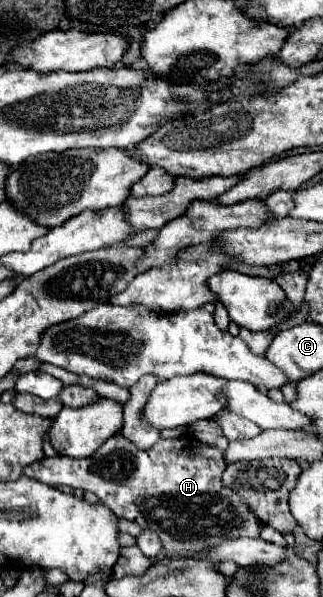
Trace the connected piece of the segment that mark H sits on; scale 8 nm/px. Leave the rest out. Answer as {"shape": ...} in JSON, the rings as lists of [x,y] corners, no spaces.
{"shape":[[[120,433],[110,437],[94,455],[86,459],[70,459],[70,457],[44,457],[24,469],[24,475],[42,481],[52,487],[68,485],[72,489],[82,489],[98,495],[98,499],[116,515],[128,521],[138,523],[142,529],[152,529],[160,535],[166,551],[182,551],[182,555],[194,555],[194,551],[202,551],[202,547],[214,547],[226,537],[258,537],[262,525],[256,515],[230,491],[222,487],[222,473],[226,463],[222,459],[220,449],[210,447],[194,439],[192,435],[180,439],[160,439],[158,447],[150,451],[136,451],[136,447]]]}

